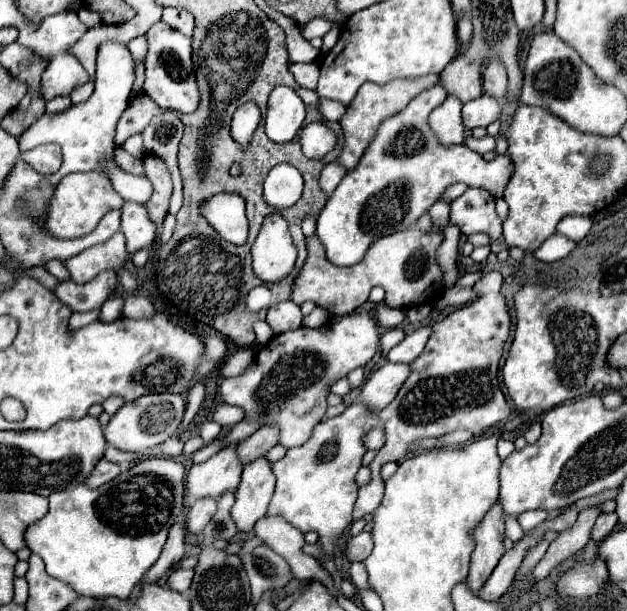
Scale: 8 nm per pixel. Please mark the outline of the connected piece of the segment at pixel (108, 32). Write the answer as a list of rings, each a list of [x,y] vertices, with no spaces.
[[[95,26],[71,48],[79,62],[83,62],[91,81],[95,78],[97,46],[105,40],[117,40],[117,26]]]

